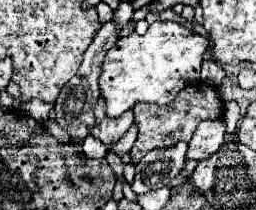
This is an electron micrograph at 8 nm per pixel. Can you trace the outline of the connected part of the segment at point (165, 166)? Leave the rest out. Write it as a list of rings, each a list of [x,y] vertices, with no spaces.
[[[179,142],[171,148],[151,150],[135,166],[133,190],[135,194],[147,194],[151,190],[167,186],[185,168],[187,142]]]

